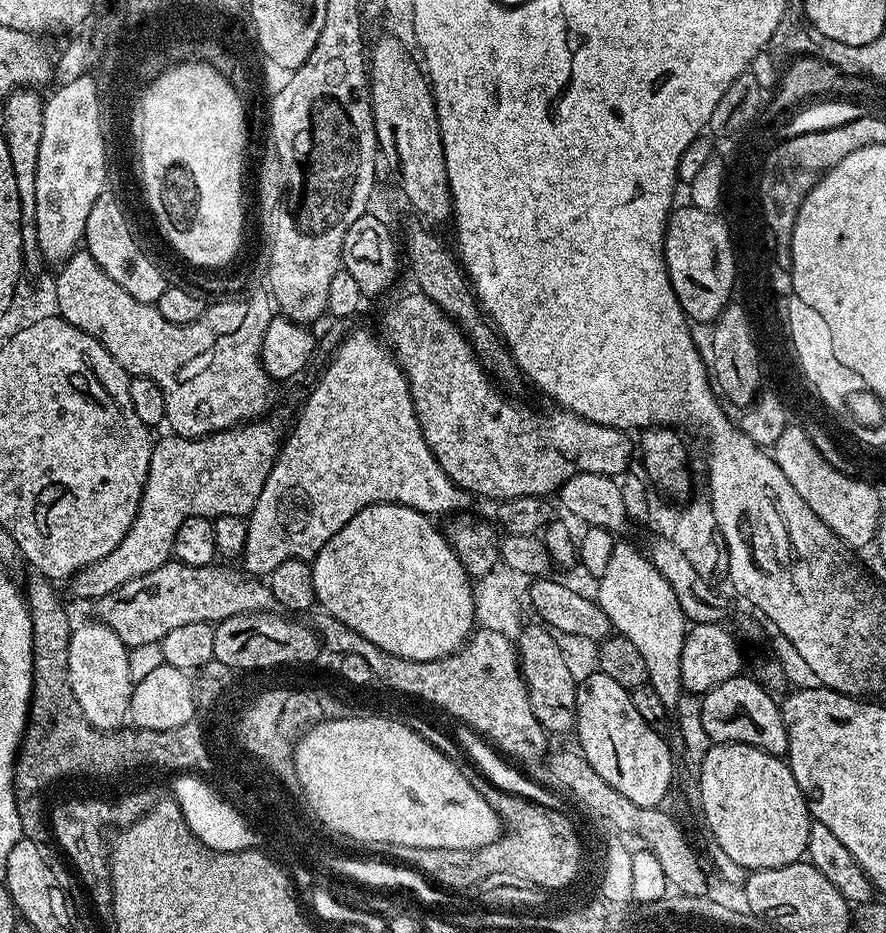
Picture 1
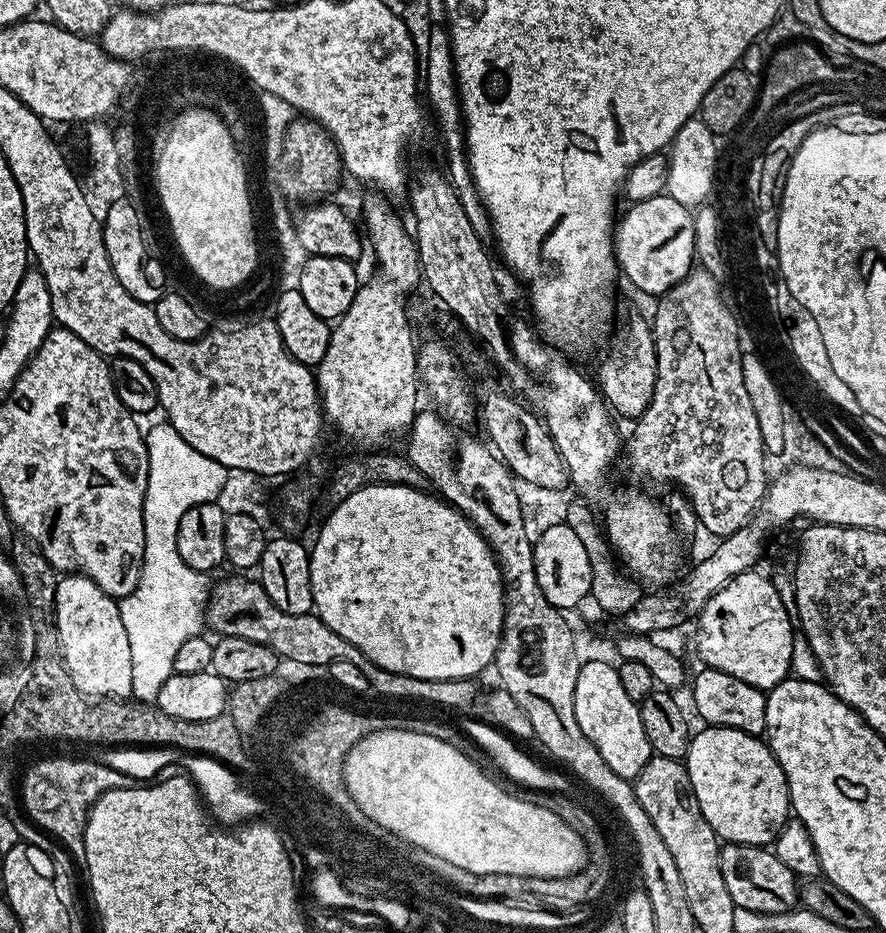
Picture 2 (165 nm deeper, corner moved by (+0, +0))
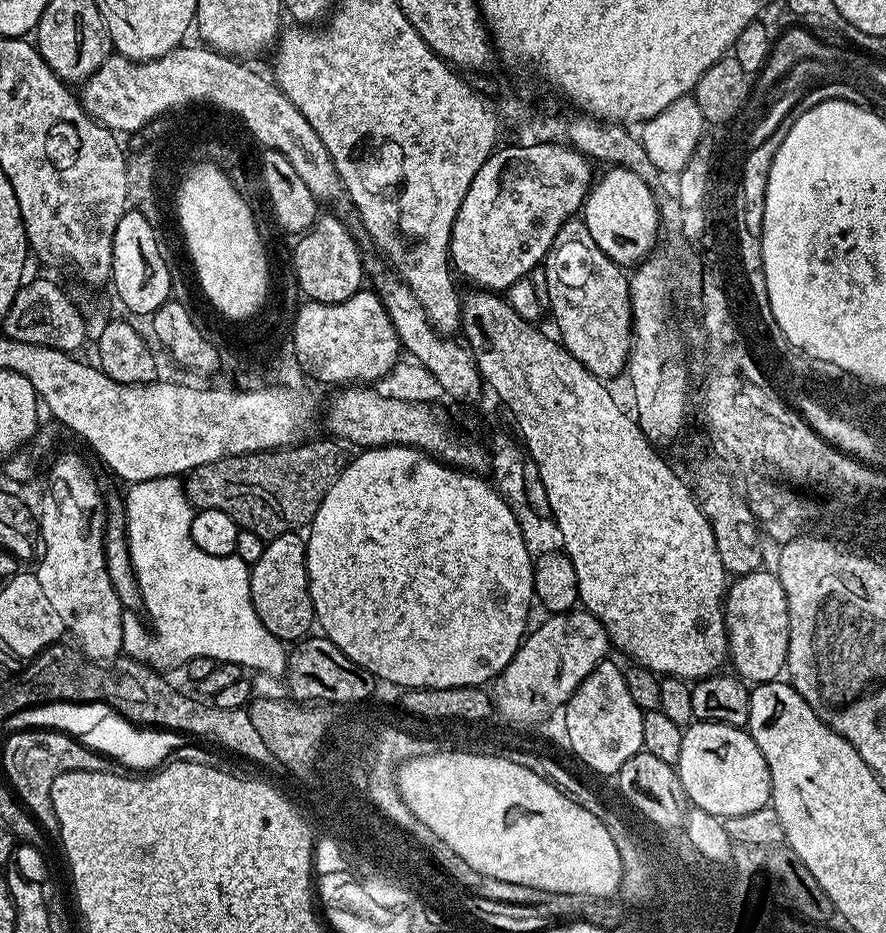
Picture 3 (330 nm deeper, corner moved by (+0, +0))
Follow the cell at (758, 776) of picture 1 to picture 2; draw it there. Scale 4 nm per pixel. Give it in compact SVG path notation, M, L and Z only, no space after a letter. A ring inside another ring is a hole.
M704 726L701 729L697 736L695 733L688 741L686 767L694 798L698 798L698 806L702 810L702 818L710 822L721 841L749 844L755 848L771 845L790 818L788 783L782 766L761 737L733 728Z

